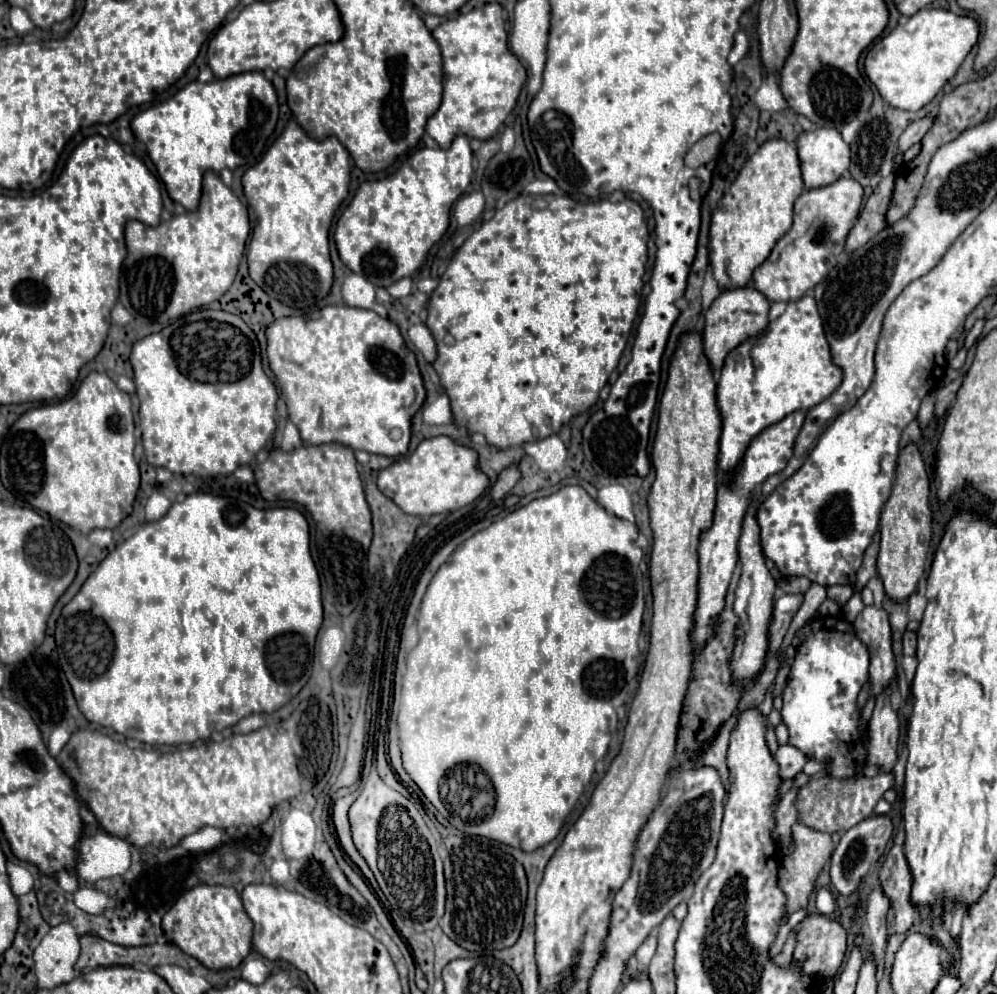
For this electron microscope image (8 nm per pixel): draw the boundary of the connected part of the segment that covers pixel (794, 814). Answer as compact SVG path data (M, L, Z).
M791 787L783 799L779 801L779 807L775 811L775 839L781 847L785 847L787 843L791 843L791 827L797 823L797 817L799 817L799 811L797 811L797 795L799 795L799 787Z

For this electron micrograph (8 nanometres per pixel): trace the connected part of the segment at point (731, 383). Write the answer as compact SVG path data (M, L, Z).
M805 295L805 299L797 299L787 303L785 313L767 325L767 331L759 333L757 337L751 337L749 341L741 343L737 349L733 349L719 375L717 383L717 407L723 419L721 439L719 439L719 457L717 465L723 475L723 481L729 481L741 463L741 457L745 455L745 449L757 433L767 429L769 425L775 425L777 421L785 419L789 413L801 409L809 411L815 405L819 405L823 399L827 399L843 381L843 371L833 363L829 343L825 339L823 323L819 317L819 311L815 307L815 299L811 295Z

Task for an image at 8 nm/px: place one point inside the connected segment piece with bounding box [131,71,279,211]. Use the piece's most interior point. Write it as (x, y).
(227, 123)

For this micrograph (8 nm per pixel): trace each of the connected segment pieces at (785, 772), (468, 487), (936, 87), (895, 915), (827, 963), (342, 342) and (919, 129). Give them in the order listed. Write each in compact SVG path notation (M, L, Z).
M785 743L775 753L775 761L781 767L781 771L779 771L781 779L793 779L803 769L803 765L807 763L807 757L797 747Z
M439 435L425 439L413 455L383 469L379 473L377 485L405 513L429 517L457 511L473 503L489 487L489 477L479 469L479 453L475 449L455 443L451 437Z
M925 7L905 23L897 25L889 35L881 37L879 43L869 49L865 57L865 73L889 105L919 111L957 73L977 39L979 23L973 17L955 15L947 9Z
M899 831L897 837L893 839L893 847L887 853L883 867L879 869L881 887L891 899L889 933L907 933L923 911L921 905L911 901L913 875L903 855L903 843L905 843L905 835L903 831Z
M811 913L807 915L799 925L797 925L797 945L793 951L793 957L801 963L801 969L809 975L837 975L843 957L847 951L847 935L845 929L831 917L821 915L821 913Z
M329 305L313 317L283 317L267 327L269 367L285 395L289 419L297 425L305 445L341 443L375 455L399 457L407 453L413 415L425 401L425 385L415 355L405 347L397 325L367 309Z
M925 115L923 119L913 121L913 123L905 129L905 133L899 137L899 149L897 149L897 161L899 161L899 163L903 161L903 159L901 159L901 157L903 157L903 151L907 151L911 145L919 143L921 137L923 137L931 127L933 127L933 117Z

